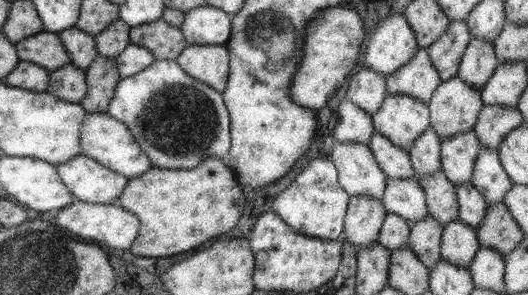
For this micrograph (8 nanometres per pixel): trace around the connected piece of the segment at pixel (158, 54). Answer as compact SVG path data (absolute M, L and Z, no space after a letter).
M162 17L130 29L131 42L147 48L156 60L175 60L188 44L180 27L168 24Z

